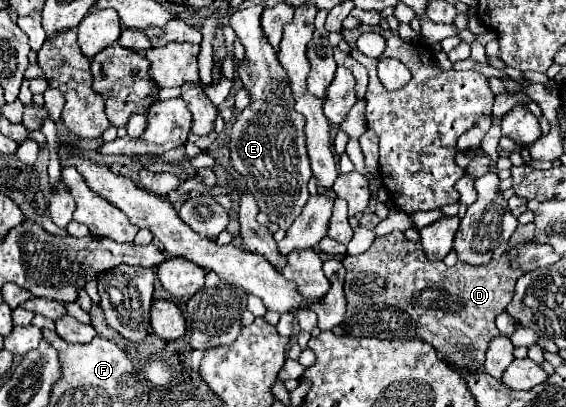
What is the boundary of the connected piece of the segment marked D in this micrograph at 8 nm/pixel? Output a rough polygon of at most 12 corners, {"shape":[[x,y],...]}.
{"shape":[[402,231],[346,255],[350,337],[480,369],[514,295],[498,259],[428,261]]}

